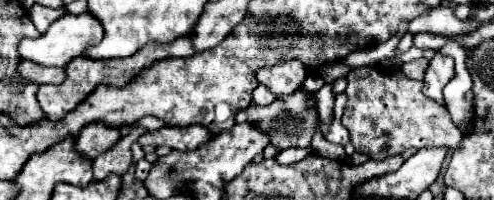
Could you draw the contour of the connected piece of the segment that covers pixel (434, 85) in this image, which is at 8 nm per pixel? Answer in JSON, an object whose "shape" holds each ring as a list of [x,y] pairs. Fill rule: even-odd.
{"shape":[[[435,51],[435,57],[431,59],[427,73],[425,73],[425,87],[423,93],[425,97],[445,105],[443,101],[443,87],[455,77],[455,69],[453,69],[453,59],[451,57],[443,57],[439,51]]]}

